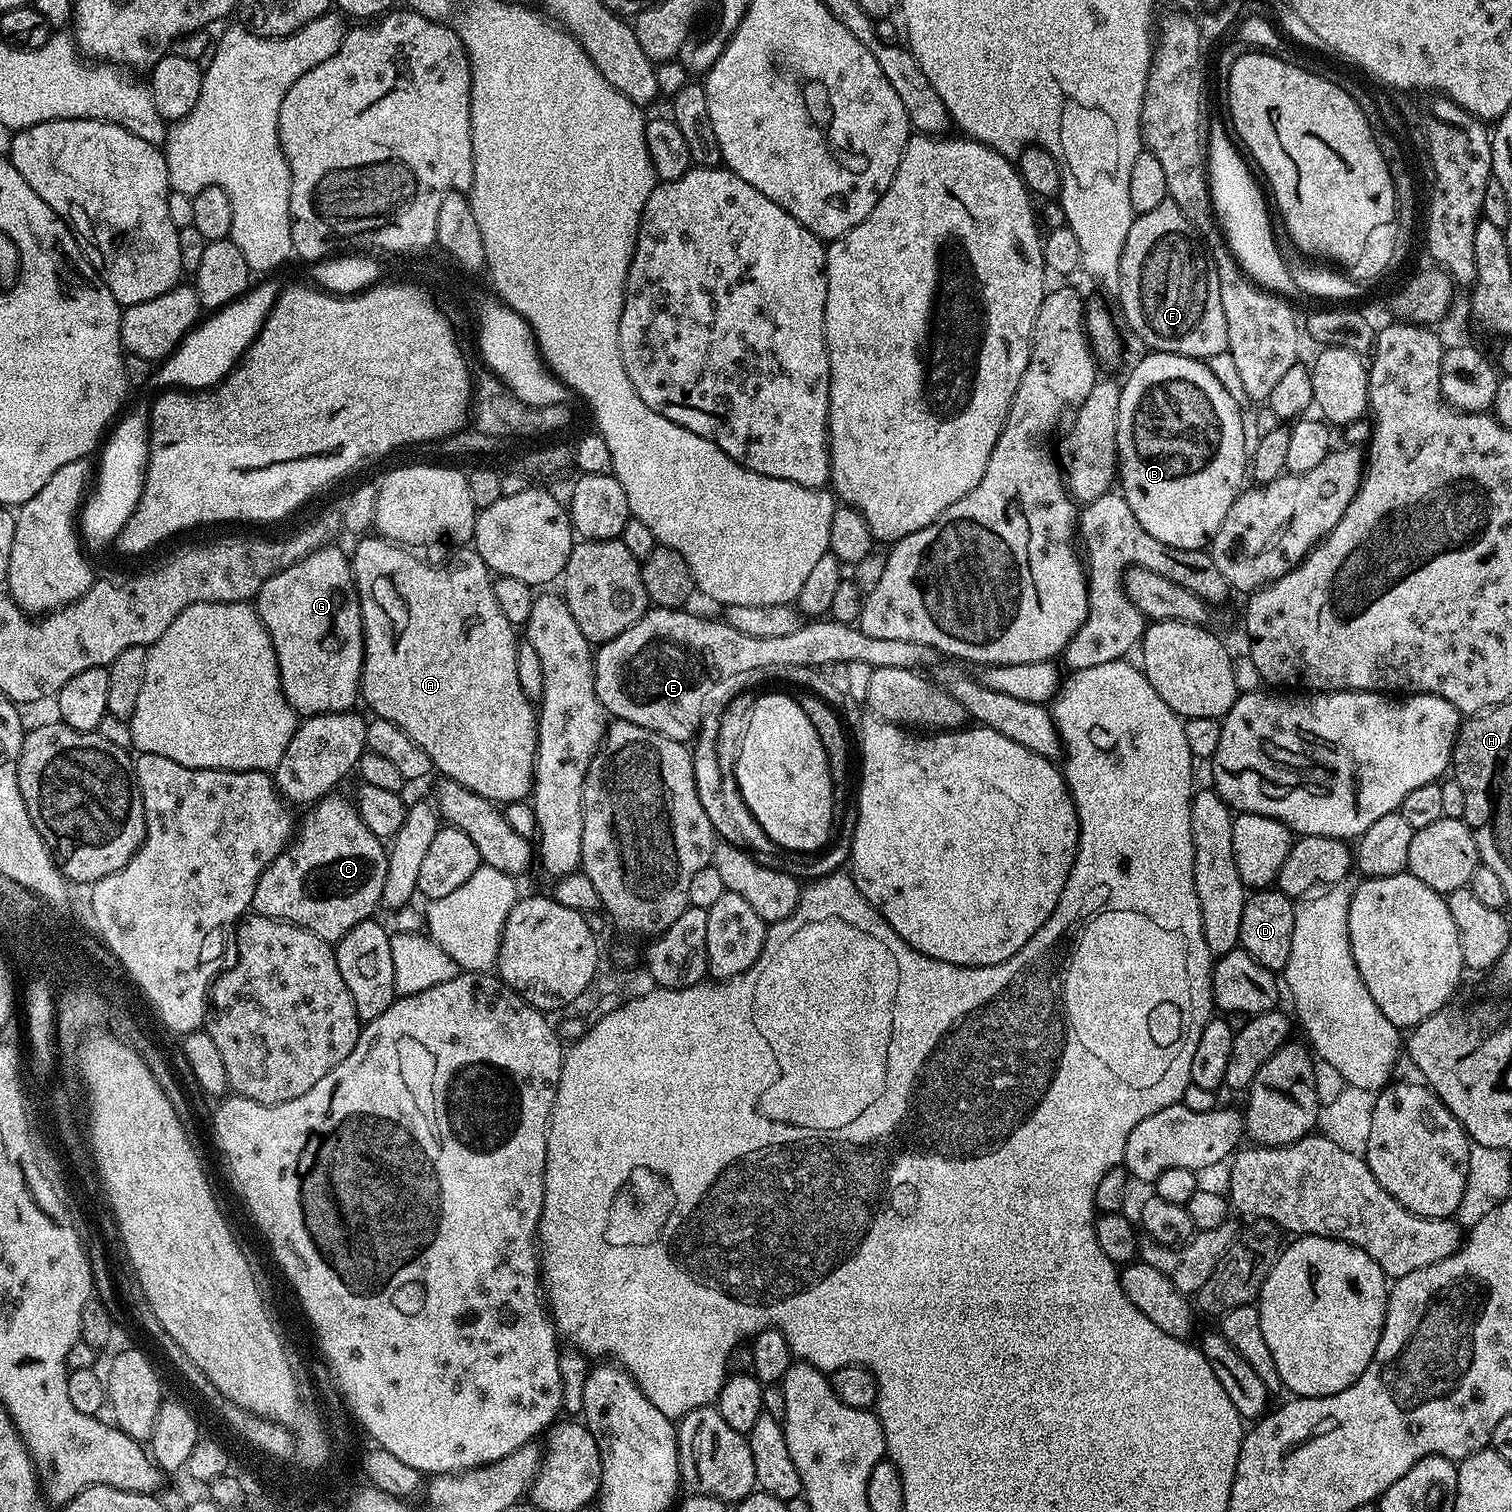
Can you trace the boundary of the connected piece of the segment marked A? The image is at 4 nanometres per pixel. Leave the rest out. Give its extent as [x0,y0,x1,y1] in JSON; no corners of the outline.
[351,534,537,806]

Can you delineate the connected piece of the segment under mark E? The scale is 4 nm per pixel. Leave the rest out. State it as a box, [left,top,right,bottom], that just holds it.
[594,607,938,742]

